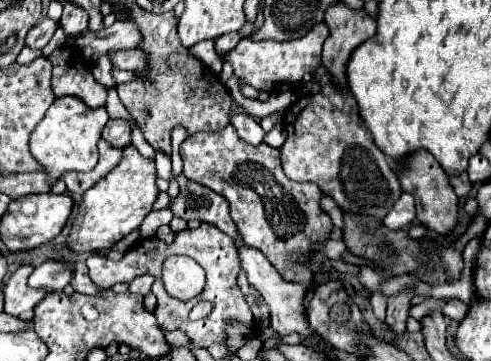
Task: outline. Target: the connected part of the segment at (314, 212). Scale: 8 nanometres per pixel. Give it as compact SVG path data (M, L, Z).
M232 125L216 133L200 131L190 135L188 143L180 145L180 157L184 163L182 173L190 181L210 187L228 199L232 219L244 237L244 243L260 249L286 281L310 289L314 283L310 265L292 261L292 255L300 257L300 253L308 253L316 241L330 239L332 219L320 207L324 197L320 187L316 183L296 183L288 179L282 171L278 149L272 149L266 143L260 143L258 147L248 145L236 137Z

